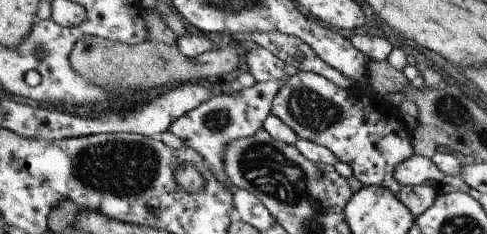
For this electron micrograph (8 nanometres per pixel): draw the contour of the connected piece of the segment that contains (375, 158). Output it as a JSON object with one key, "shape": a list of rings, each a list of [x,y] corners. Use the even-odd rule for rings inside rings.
{"shape":[[[298,71],[288,77],[275,95],[272,113],[299,139],[328,148],[338,160],[351,166],[353,176],[365,187],[382,186],[395,193],[417,218],[434,206],[438,192],[430,185],[407,186],[395,180],[395,168],[411,158],[415,150],[411,131],[400,119],[401,112],[378,94],[339,88],[334,81],[317,72]]]}

